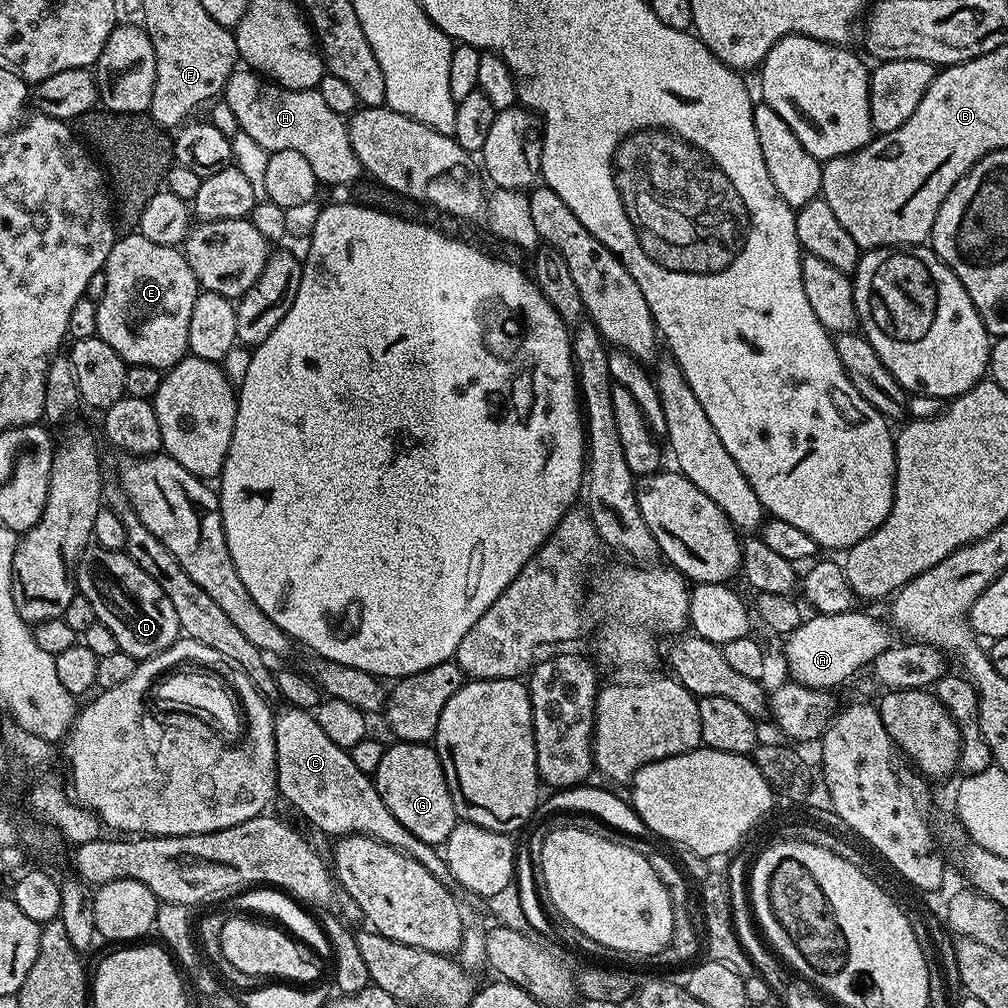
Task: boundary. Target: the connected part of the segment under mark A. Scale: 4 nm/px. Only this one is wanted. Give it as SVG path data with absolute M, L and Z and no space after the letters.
M853 610L842 614L809 615L793 632L788 633L784 644L784 660L793 681L807 688L836 690L859 668L867 669L882 654L882 650L892 647L894 632L887 623L868 612Z

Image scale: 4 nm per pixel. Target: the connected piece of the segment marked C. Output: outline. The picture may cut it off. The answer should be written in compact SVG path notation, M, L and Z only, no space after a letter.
M284 706L275 713L276 787L314 827L331 838L341 836L373 836L386 846L394 846L410 858L422 862L434 878L447 881L448 867L443 855L433 845L422 842L386 810L386 802L378 794L373 777L354 766L351 751L334 746L318 726L312 712Z

